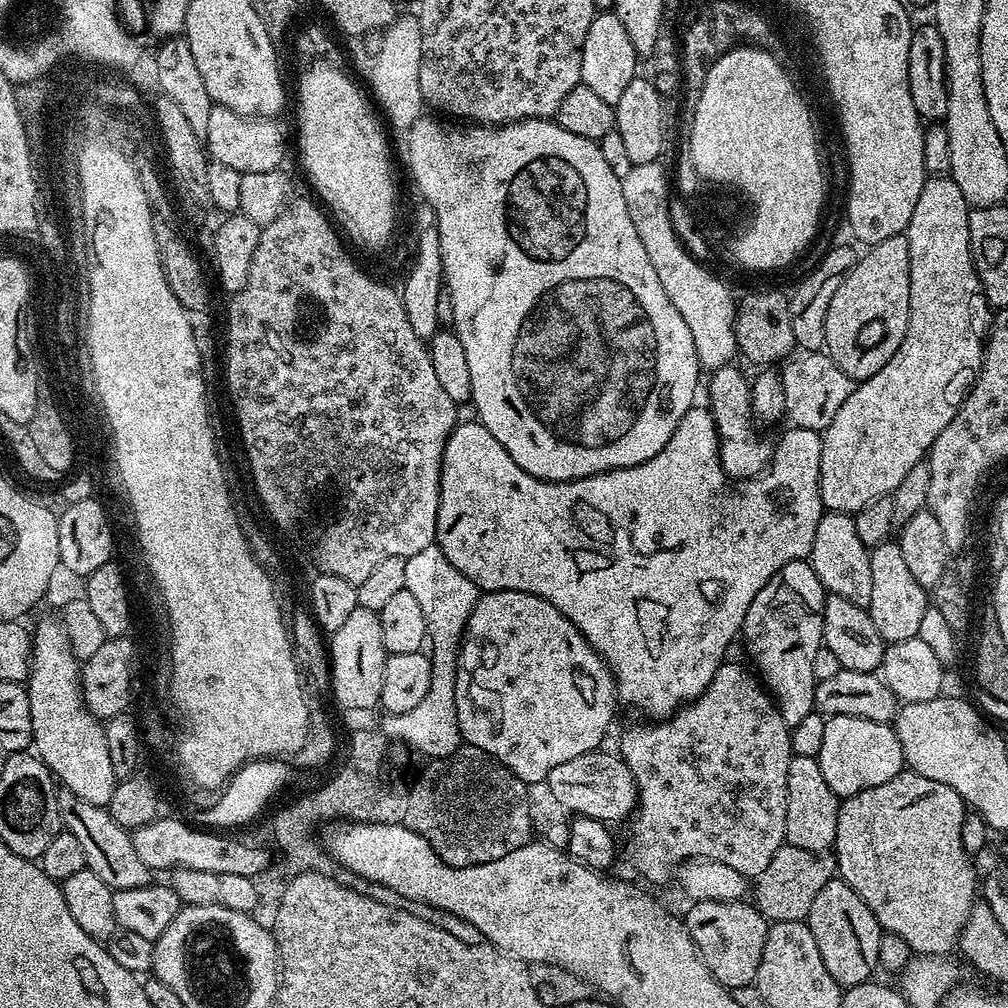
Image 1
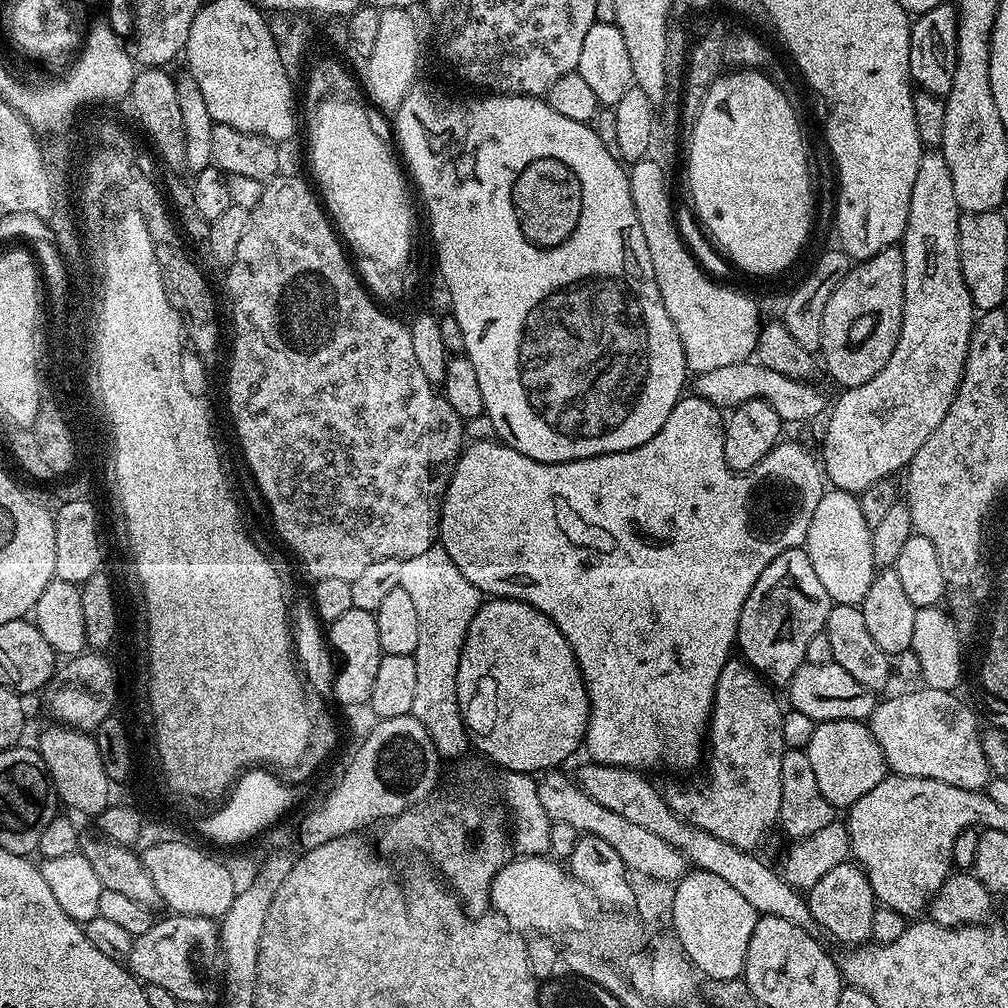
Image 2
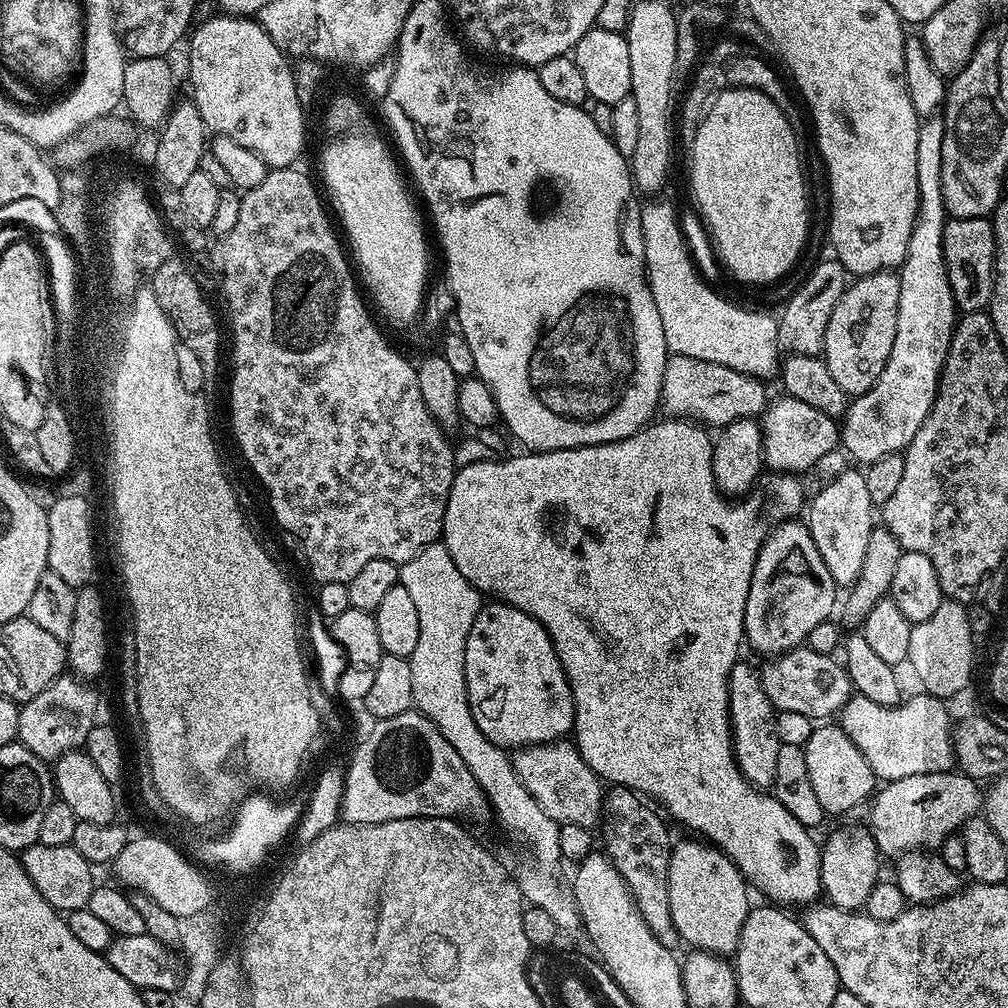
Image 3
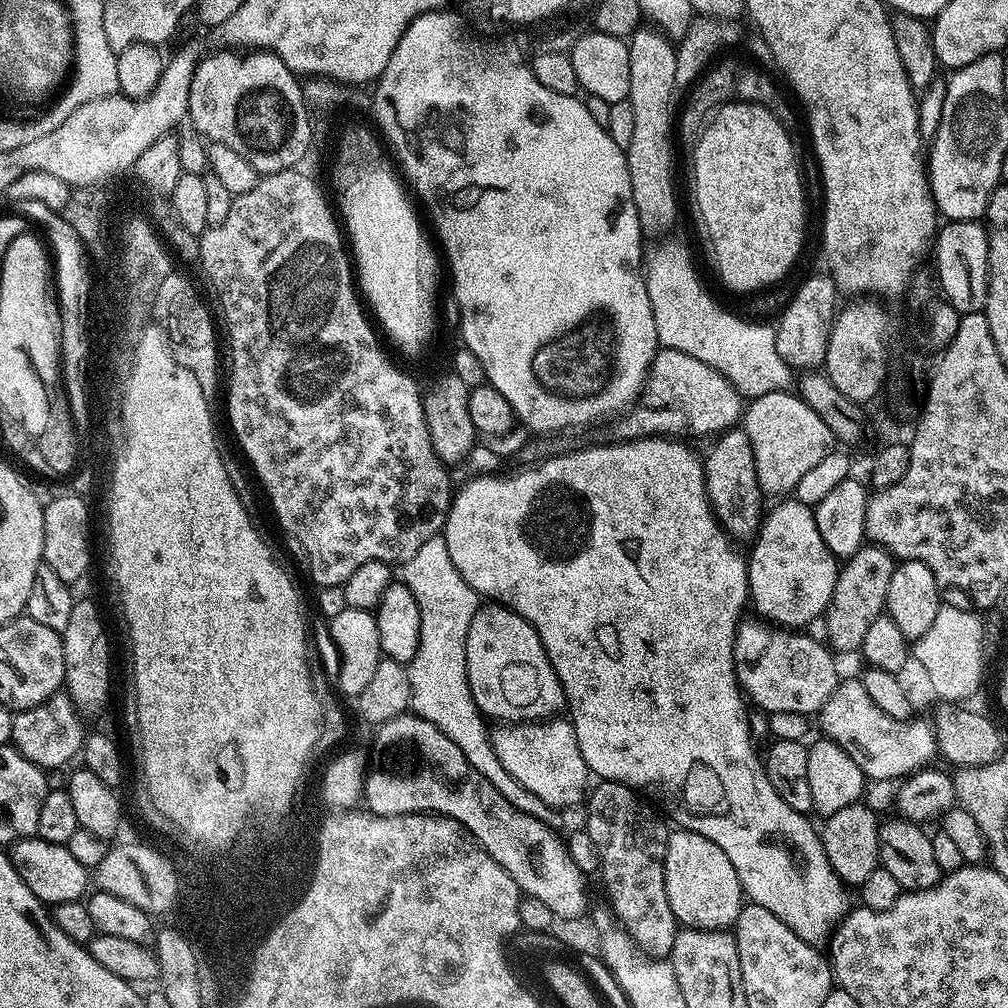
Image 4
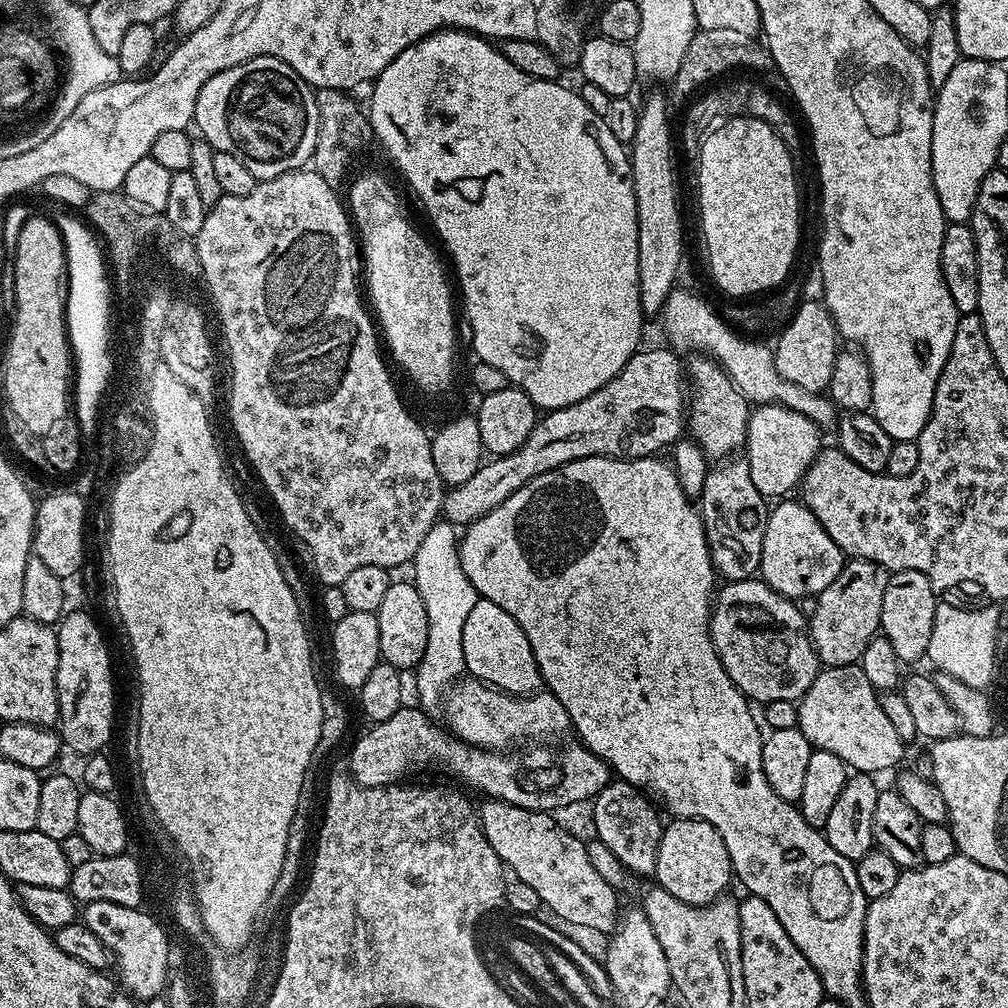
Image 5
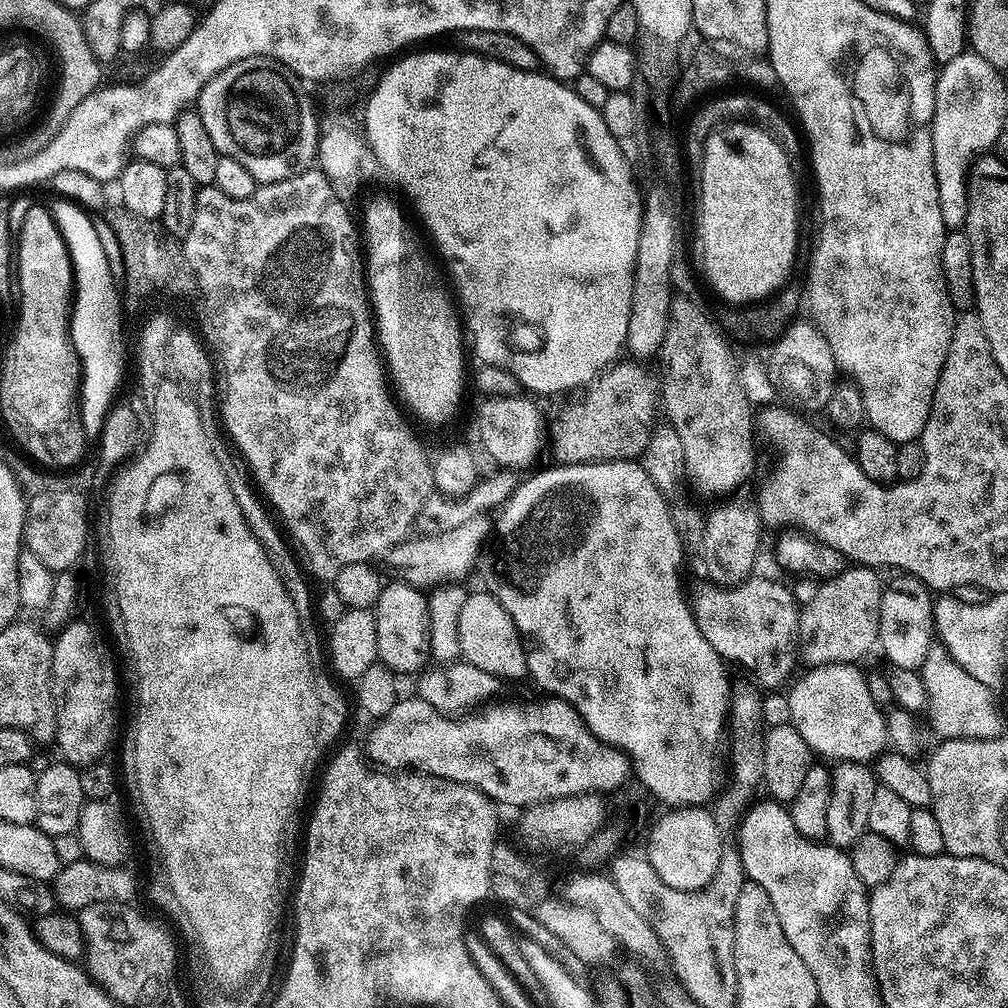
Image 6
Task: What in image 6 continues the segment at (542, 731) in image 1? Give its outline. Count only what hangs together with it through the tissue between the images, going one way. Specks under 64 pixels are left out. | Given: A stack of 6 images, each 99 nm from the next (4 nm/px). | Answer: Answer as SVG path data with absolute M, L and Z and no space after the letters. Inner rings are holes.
M487 590L469 591L462 602L462 614L458 614L458 642L463 663L478 666L486 674L494 674L497 681L520 680L528 676L528 649L514 618L506 614L502 602Z

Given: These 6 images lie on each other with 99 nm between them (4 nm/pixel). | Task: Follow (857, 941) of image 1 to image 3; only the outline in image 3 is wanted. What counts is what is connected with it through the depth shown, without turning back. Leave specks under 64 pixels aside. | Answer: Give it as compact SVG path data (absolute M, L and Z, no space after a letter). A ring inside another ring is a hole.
M852 824L849 828L840 828L832 833L828 841L823 841L820 849L820 878L827 903L845 912L863 909L866 898L870 898L870 890L874 890L877 880L881 879L880 860L882 853L876 849L872 833L867 827L859 828Z

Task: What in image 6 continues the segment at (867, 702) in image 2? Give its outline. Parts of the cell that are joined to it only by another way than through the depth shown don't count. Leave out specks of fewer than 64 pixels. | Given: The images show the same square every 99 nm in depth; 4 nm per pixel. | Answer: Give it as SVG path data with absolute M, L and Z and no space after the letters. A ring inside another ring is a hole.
M759 574L733 588L703 583L690 592L692 617L698 622L698 630L702 630L702 638L714 646L721 660L749 668L751 679L761 689L779 689L792 667L798 664L796 626L800 621L800 608L791 587L776 580L763 580Z

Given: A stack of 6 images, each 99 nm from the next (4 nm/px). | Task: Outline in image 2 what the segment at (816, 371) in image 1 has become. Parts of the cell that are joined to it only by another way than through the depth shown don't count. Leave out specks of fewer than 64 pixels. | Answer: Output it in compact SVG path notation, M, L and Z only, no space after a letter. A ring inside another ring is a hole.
M758 362L718 366L718 370L699 373L695 380L695 395L706 398L715 408L721 410L731 410L742 402L765 400L770 402L770 406L774 406L774 410L778 410L781 421L788 423L789 420L792 424L812 420L815 416L823 417L826 412L824 396L815 388L815 383L786 378L786 374L778 374L778 370L770 370Z

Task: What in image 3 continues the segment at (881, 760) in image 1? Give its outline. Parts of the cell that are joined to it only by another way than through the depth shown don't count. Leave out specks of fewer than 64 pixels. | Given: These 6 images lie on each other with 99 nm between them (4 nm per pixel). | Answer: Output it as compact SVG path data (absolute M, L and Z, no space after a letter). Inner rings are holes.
M824 722L813 727L810 738L803 747L806 754L806 770L810 770L810 782L814 785L814 794L818 802L822 802L825 813L840 816L851 808L856 808L860 803L867 801L873 795L878 781L874 770L870 770L870 762L850 742L850 738L839 723ZM873 787L873 788L872 788Z

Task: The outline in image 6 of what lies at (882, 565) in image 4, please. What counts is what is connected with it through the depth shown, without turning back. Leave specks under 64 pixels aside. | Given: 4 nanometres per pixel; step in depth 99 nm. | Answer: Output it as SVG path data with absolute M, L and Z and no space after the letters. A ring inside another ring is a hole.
M848 566L838 575L825 579L816 595L800 608L800 621L796 626L798 656L805 665L856 664L871 648L877 647L880 639L880 603L882 602L881 573L867 566Z

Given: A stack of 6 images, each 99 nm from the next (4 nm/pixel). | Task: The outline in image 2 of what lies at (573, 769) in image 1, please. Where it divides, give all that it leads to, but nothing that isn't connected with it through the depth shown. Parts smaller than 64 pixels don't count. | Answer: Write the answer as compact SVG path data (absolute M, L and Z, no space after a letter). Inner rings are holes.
M584 762L574 779L587 796L606 806L606 810L614 810L614 814L622 814L622 818L634 822L634 826L642 826L642 830L658 834L662 842L670 842L670 846L678 849L689 865L718 874L718 878L726 878L726 882L730 882L730 886L734 886L734 890L738 890L738 894L742 894L742 898L746 898L760 916L781 916L803 928L813 923L807 899L789 885L775 867L772 869L770 865L763 864L759 855L742 852L728 842L722 842L722 838L714 838L714 834L686 823L681 816L674 814L674 810L670 810L661 789L659 792L644 776L647 775L635 768Z

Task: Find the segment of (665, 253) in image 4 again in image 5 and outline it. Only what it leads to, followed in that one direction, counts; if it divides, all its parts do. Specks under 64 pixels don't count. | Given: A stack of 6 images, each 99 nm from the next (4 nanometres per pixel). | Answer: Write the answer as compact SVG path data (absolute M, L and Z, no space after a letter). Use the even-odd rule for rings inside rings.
M675 288L666 298L662 313L664 319L664 332L673 340L671 343L685 344L697 353L711 356L724 373L731 378L734 386L744 395L749 405L780 404L782 407L797 411L805 415L817 425L821 433L832 434L836 431L838 423L838 409L824 392L811 392L802 390L795 382L786 382L782 374L778 374L776 358L767 343L756 338L749 338L736 331L719 311L716 312L694 293Z

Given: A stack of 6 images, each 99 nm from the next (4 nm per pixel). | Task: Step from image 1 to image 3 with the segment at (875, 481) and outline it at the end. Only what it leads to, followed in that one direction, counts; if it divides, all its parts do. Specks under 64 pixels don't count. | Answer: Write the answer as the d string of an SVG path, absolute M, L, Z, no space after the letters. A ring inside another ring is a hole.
M943 115L921 119L916 179L918 214L906 258L898 269L898 330L894 334L894 346L878 382L849 403L839 425L839 443L860 466L878 462L878 458L886 458L886 454L903 453L914 434L918 434L936 401L946 354L956 329L958 309L950 290L942 246L944 224L950 218L942 198L942 138L945 134Z

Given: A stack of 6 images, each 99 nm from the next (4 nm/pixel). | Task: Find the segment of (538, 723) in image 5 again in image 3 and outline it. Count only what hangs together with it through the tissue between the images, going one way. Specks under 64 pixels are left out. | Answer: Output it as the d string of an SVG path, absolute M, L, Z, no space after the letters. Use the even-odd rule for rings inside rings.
M567 739L554 740L550 744L529 744L521 747L512 756L512 765L516 768L518 778L532 797L554 818L559 825L573 824L583 828L595 829L595 824L602 820L605 811L605 789L600 777L586 766L582 754L575 743Z

